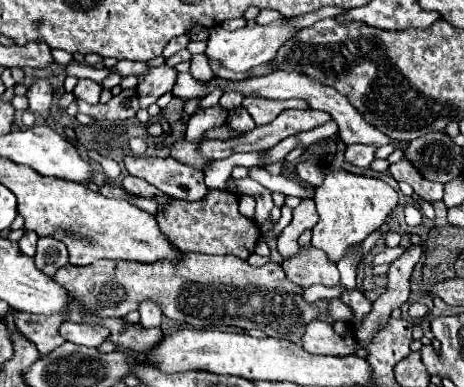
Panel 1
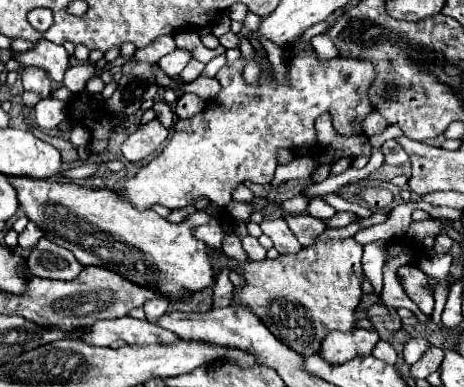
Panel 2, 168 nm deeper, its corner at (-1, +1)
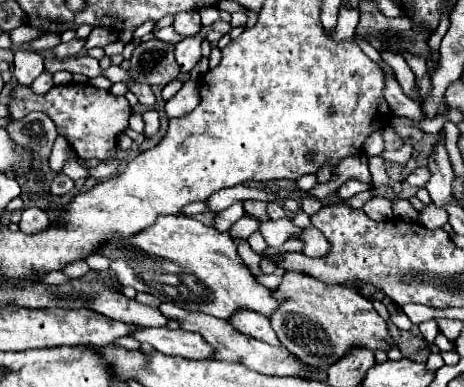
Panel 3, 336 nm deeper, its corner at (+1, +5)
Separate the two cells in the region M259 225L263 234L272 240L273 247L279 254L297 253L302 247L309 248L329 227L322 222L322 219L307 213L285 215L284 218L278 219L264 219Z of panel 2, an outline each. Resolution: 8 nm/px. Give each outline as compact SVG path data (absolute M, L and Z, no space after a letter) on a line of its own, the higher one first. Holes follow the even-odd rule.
M307 213L285 215L283 221L288 224L294 237L296 237L298 243L301 244L303 248L309 248L312 244L315 244L318 236L329 227L322 222L322 219L315 218Z
M283 218L267 219L261 222L260 228L262 228L263 234L266 234L273 242L273 247L279 252L279 254L297 253L302 250L302 245L298 243L292 230L288 227Z

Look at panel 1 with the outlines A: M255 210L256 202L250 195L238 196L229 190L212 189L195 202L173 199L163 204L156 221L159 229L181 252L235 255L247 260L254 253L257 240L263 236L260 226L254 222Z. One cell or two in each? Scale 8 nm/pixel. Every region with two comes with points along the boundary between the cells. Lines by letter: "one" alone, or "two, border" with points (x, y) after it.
A: two, border (238, 196), (237, 209), (243, 215), (253, 219)

